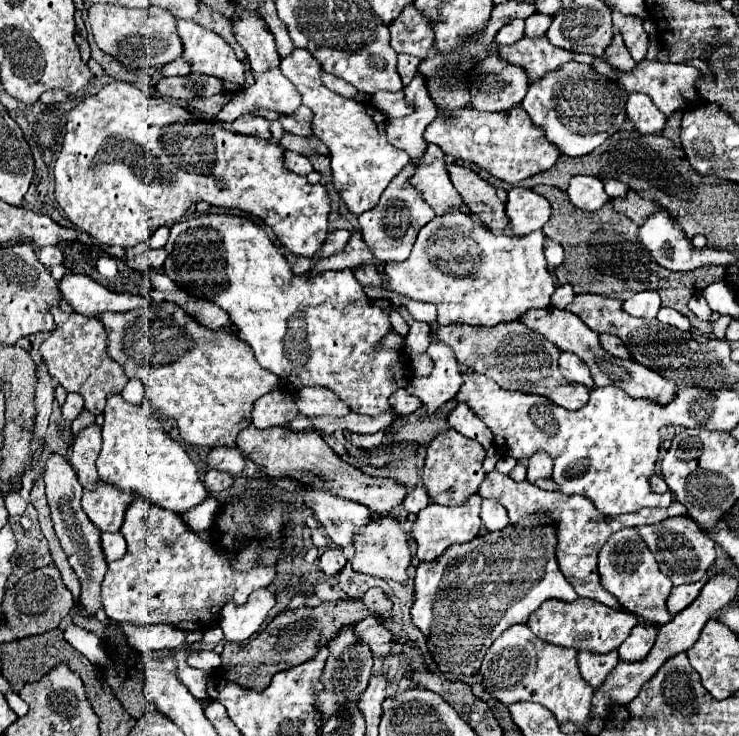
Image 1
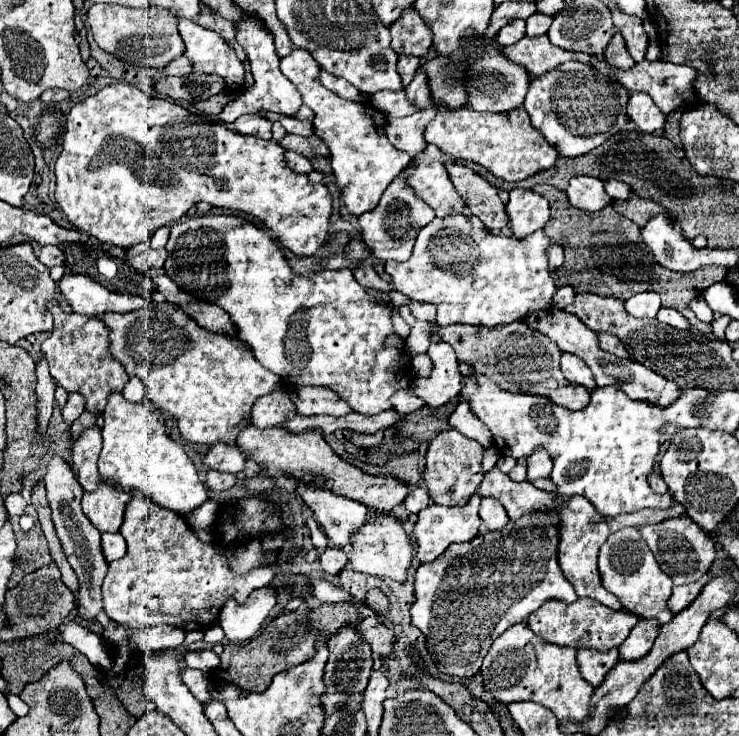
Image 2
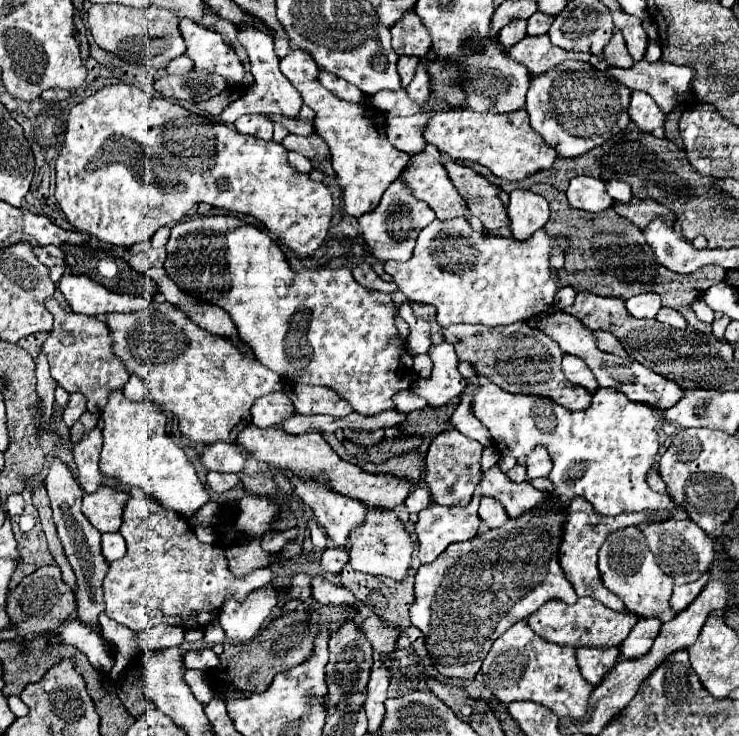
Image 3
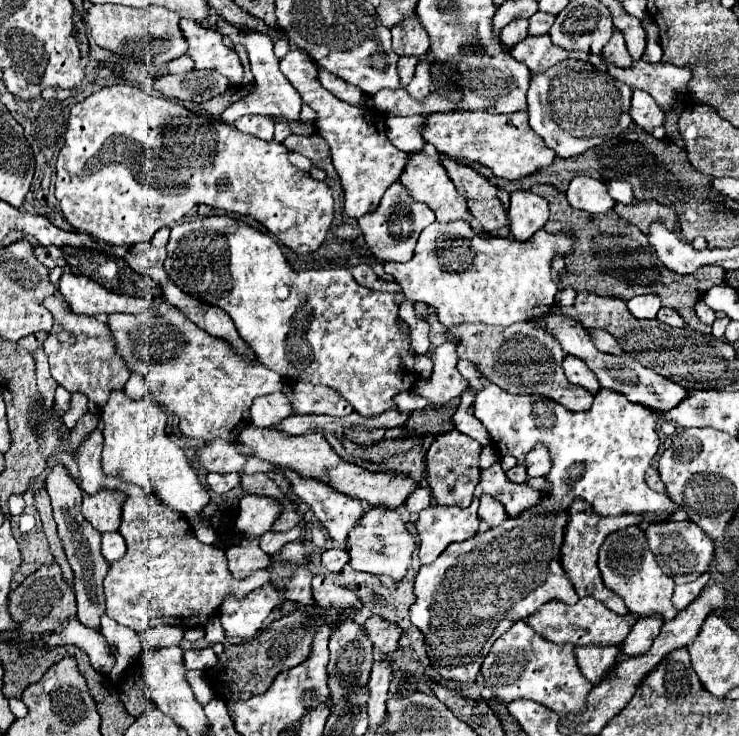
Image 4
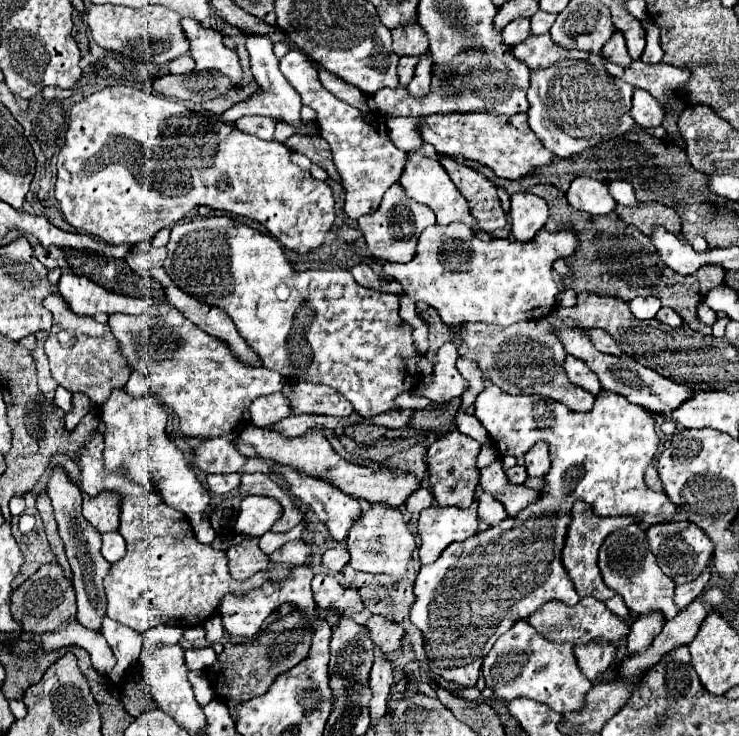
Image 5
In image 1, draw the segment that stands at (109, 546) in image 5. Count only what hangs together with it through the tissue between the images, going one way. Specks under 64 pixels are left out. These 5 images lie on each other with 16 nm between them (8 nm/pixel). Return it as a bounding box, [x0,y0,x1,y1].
[102,532,126,562]

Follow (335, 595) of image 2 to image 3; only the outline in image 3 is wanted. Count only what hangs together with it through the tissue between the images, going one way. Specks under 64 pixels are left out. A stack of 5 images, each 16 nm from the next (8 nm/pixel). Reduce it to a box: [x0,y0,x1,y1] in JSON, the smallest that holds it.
[312,576,360,608]

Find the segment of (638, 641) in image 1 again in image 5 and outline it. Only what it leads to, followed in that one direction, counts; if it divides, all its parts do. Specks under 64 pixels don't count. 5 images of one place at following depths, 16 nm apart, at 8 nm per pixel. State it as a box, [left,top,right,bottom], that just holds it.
[628,612,666,654]

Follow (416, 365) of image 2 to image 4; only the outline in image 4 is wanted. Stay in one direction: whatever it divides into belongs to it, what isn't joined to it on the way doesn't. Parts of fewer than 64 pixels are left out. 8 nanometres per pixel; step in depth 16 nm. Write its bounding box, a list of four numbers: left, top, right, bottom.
[416,354,433,378]

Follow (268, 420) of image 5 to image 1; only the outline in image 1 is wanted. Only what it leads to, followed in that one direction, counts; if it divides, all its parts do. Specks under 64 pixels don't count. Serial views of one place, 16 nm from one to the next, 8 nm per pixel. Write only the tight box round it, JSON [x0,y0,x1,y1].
[252,390,298,428]

